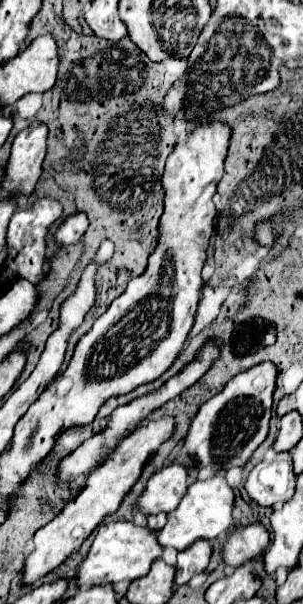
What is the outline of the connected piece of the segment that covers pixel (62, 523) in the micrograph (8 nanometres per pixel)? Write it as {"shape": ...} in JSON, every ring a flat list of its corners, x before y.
{"shape":[[168,415,136,429,118,445,118,449,88,477,84,489,80,489,80,493,74,499,70,499,64,505,64,509,34,535,34,551,24,559,24,567,20,573,22,585,32,585,34,581,44,579,44,575,48,575,60,563,64,563,66,557,70,557,82,545,82,541,100,525,100,521,106,515,114,513,120,507,128,491,140,479,148,459,158,451,158,447,164,441,172,437,172,433,174,433,174,417]]}

